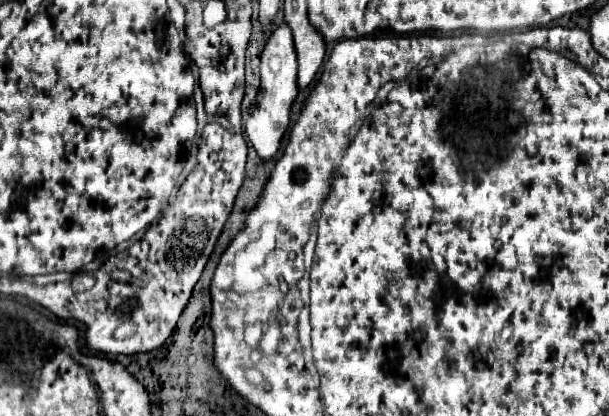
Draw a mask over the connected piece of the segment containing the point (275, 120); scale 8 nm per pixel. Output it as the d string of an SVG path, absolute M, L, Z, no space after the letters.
M280 24L268 38L262 56L260 56L260 92L258 92L258 100L256 100L256 110L254 114L248 118L246 122L246 134L248 140L252 142L254 150L258 152L258 156L262 160L270 160L278 148L280 148L280 140L288 128L290 122L290 108L292 102L298 94L298 62L296 62L296 50L294 50L294 40L292 40L292 30L288 28L288 24Z

